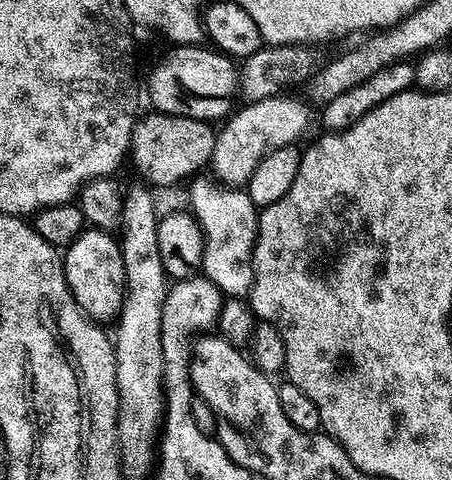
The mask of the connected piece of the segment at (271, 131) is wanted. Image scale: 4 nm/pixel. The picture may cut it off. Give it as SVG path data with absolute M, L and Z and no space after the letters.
M284 93L269 97L265 101L240 106L240 111L238 108L222 124L224 127L218 128L209 167L210 170L215 170L214 178L220 184L231 189L242 188L249 181L253 169L257 169L259 162L268 153L278 147L292 146L296 142L295 138L307 127L307 109L302 98L299 100L290 99L291 97Z

